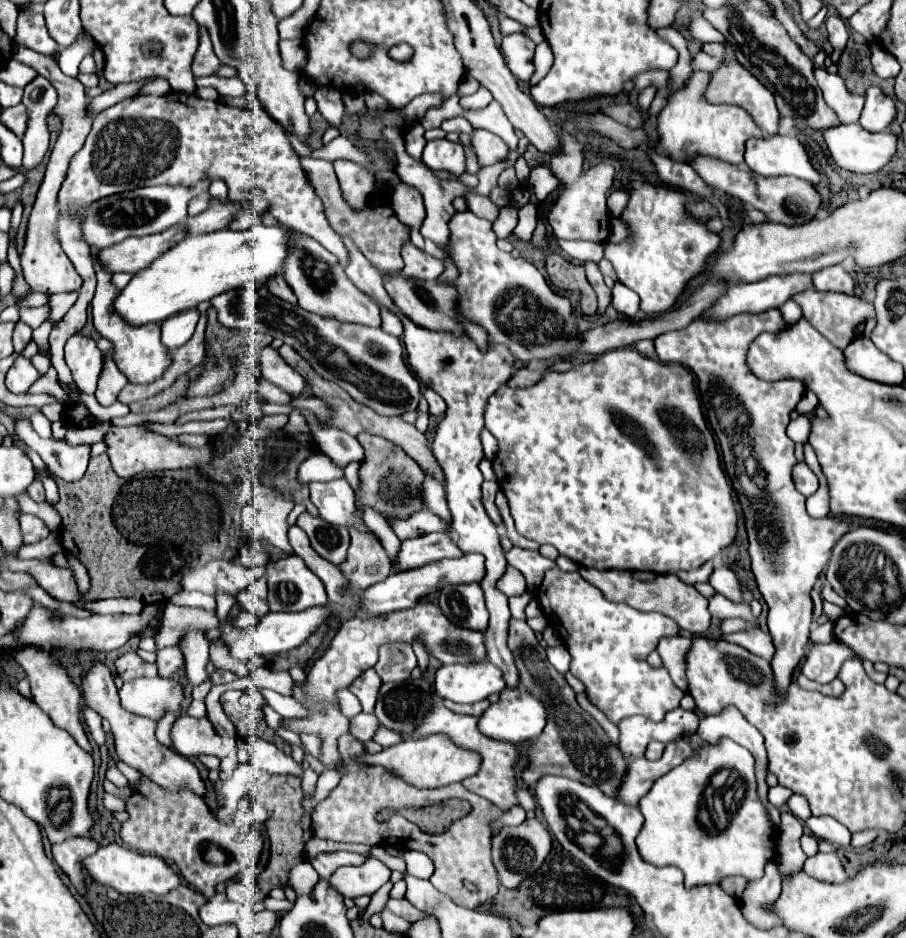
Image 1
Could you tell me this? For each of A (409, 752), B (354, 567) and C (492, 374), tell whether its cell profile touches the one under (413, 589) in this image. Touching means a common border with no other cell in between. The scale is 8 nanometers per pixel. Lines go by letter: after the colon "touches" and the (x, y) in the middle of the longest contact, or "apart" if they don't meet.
A: apart
B: touches (374, 583)
C: touches (484, 562)

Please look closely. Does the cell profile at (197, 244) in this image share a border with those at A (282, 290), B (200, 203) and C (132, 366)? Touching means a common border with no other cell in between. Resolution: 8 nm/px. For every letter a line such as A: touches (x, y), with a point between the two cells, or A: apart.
A: touches (270, 277)
B: apart
C: touches (123, 319)

